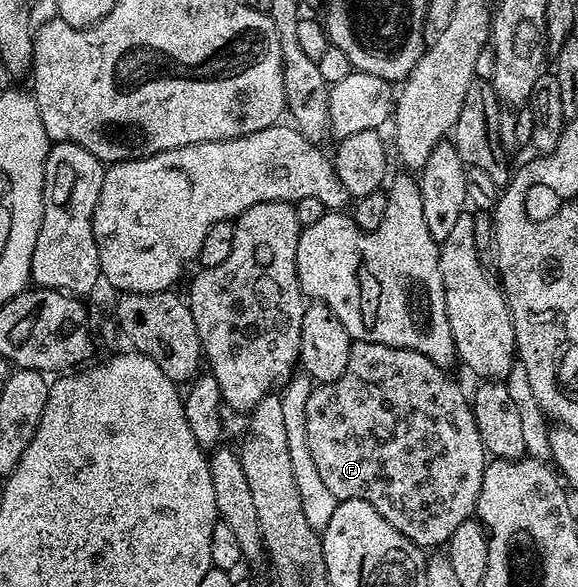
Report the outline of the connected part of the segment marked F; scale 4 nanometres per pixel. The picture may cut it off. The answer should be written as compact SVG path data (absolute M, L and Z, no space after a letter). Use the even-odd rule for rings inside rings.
M351 342L348 353L348 369L340 373L340 377L331 383L320 383L314 386L312 393L306 402L304 417L306 418L306 436L308 437L308 453L312 453L312 461L316 465L316 470L324 481L325 487L332 492L332 497L337 499L359 499L368 501L392 529L400 529L408 541L412 541L417 547L423 549L441 548L456 533L464 521L468 521L478 510L478 498L482 488L482 478L484 469L488 462L488 456L484 445L480 441L480 429L476 429L476 417L471 400L462 392L462 387L450 376L451 372L445 367L436 365L424 353L416 353L412 349L403 347L389 347L379 343L359 343Z

